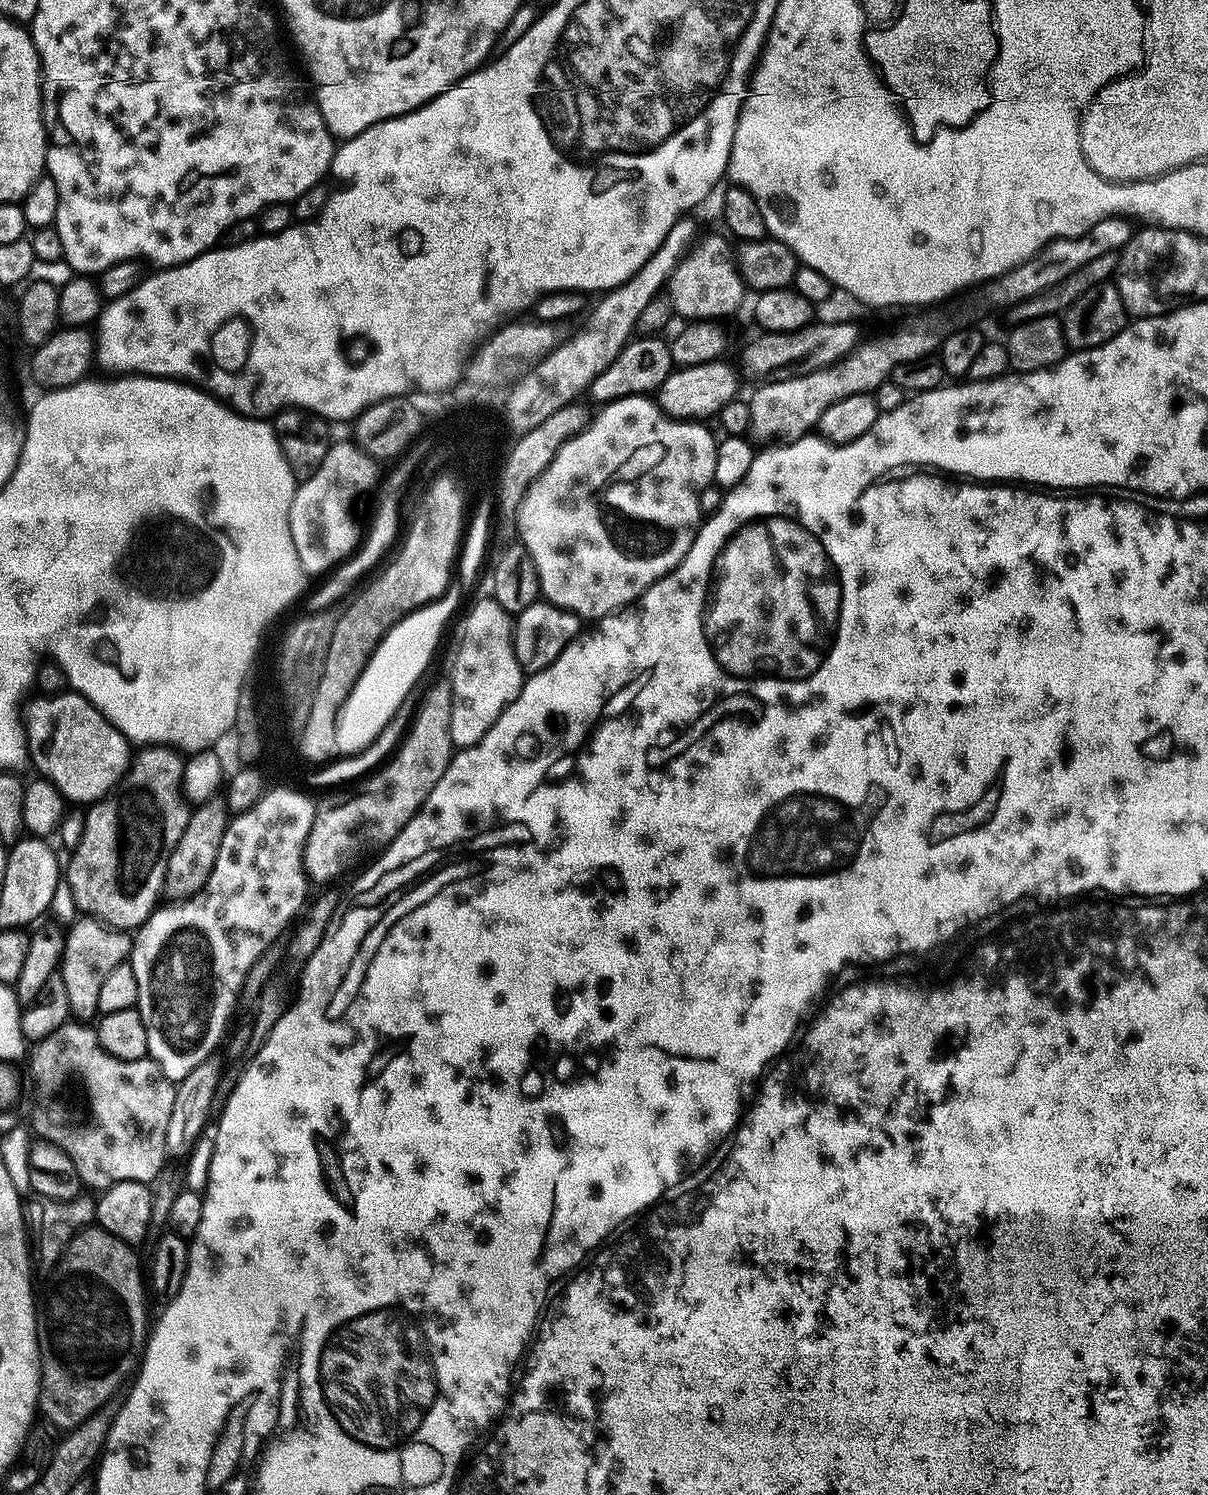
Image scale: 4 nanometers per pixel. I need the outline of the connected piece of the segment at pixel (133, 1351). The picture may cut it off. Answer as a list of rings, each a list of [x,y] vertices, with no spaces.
[[[88,1226],[83,1230],[76,1233],[75,1236],[72,1237],[71,1240],[68,1241],[67,1248],[64,1249],[59,1261],[58,1267],[55,1269],[56,1272],[56,1289],[52,1292],[52,1297],[48,1300],[48,1305],[43,1305],[42,1308],[42,1339],[40,1340],[40,1403],[38,1405],[39,1411],[42,1413],[42,1416],[45,1416],[46,1419],[49,1420],[50,1423],[53,1424],[54,1427],[60,1428],[59,1430],[71,1430],[77,1428],[82,1422],[86,1422],[86,1418],[90,1418],[99,1408],[105,1407],[109,1403],[108,1399],[111,1398],[112,1395],[115,1394],[116,1391],[120,1388],[120,1383],[123,1382],[124,1379],[127,1381],[129,1377],[133,1375],[134,1369],[137,1367],[138,1361],[141,1359],[144,1345],[146,1343],[146,1333],[150,1328],[150,1320],[148,1324],[148,1312],[144,1309],[144,1288],[146,1292],[146,1276],[140,1273],[140,1260],[136,1257],[137,1249],[133,1247],[133,1245],[127,1244],[126,1242],[122,1242],[118,1238],[114,1238],[114,1234],[110,1234],[106,1231],[106,1229],[101,1228],[99,1226]]]

